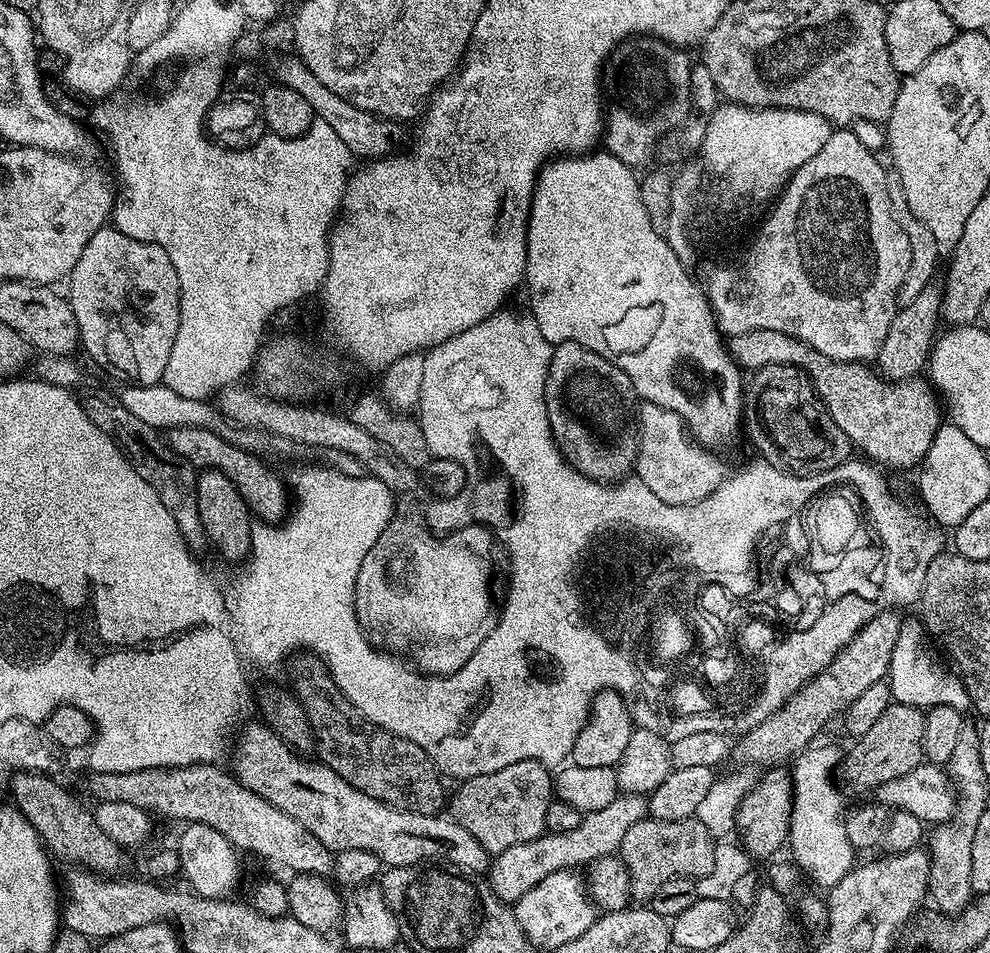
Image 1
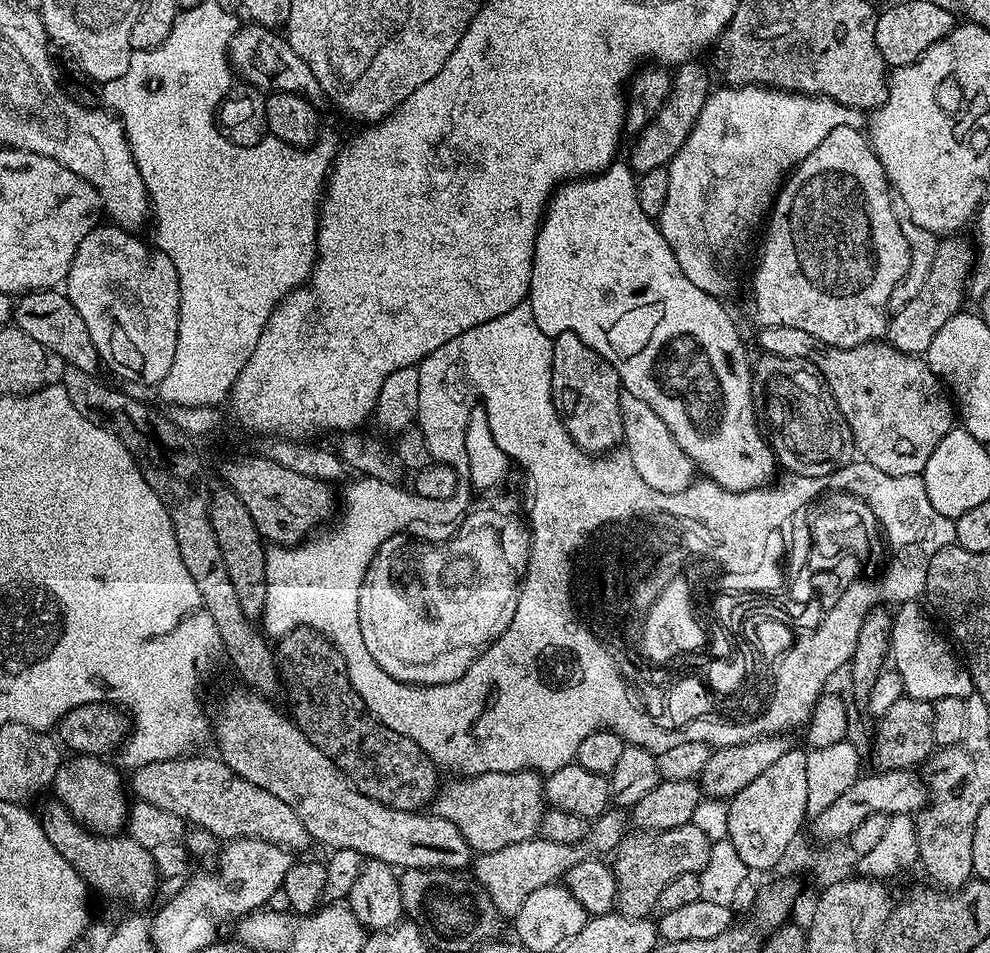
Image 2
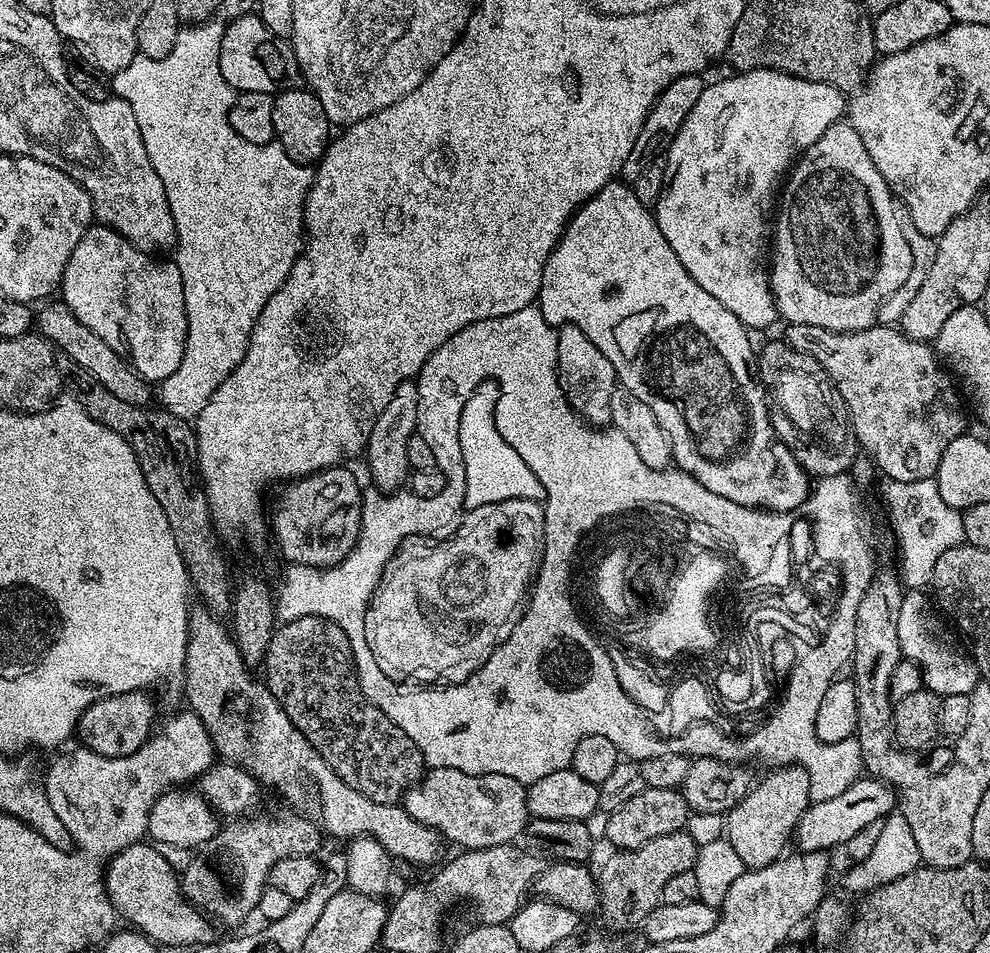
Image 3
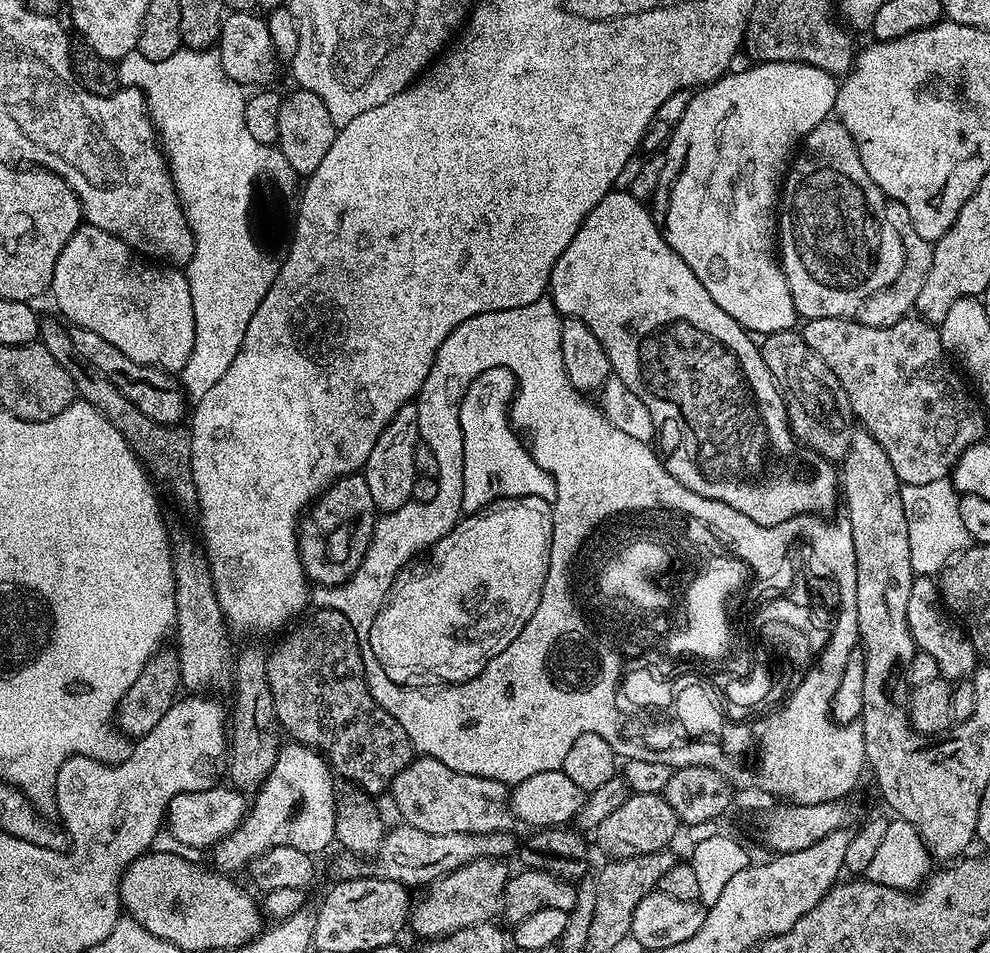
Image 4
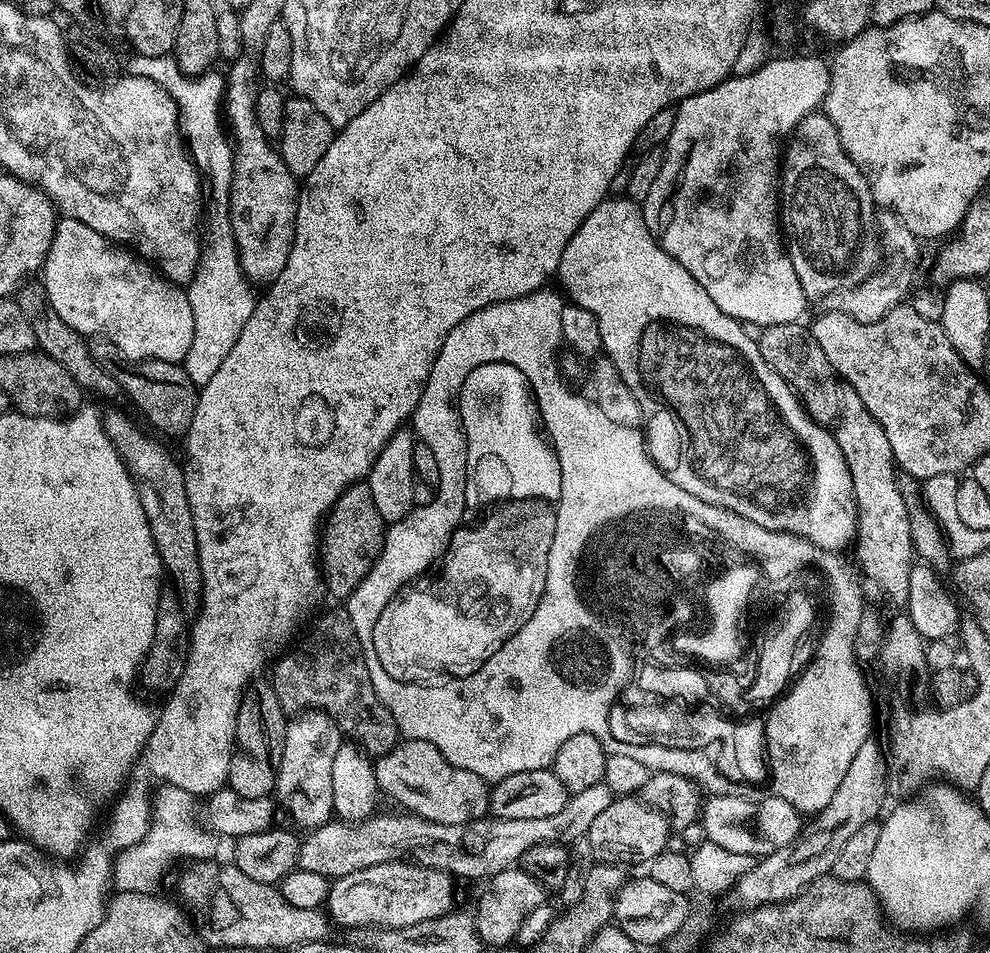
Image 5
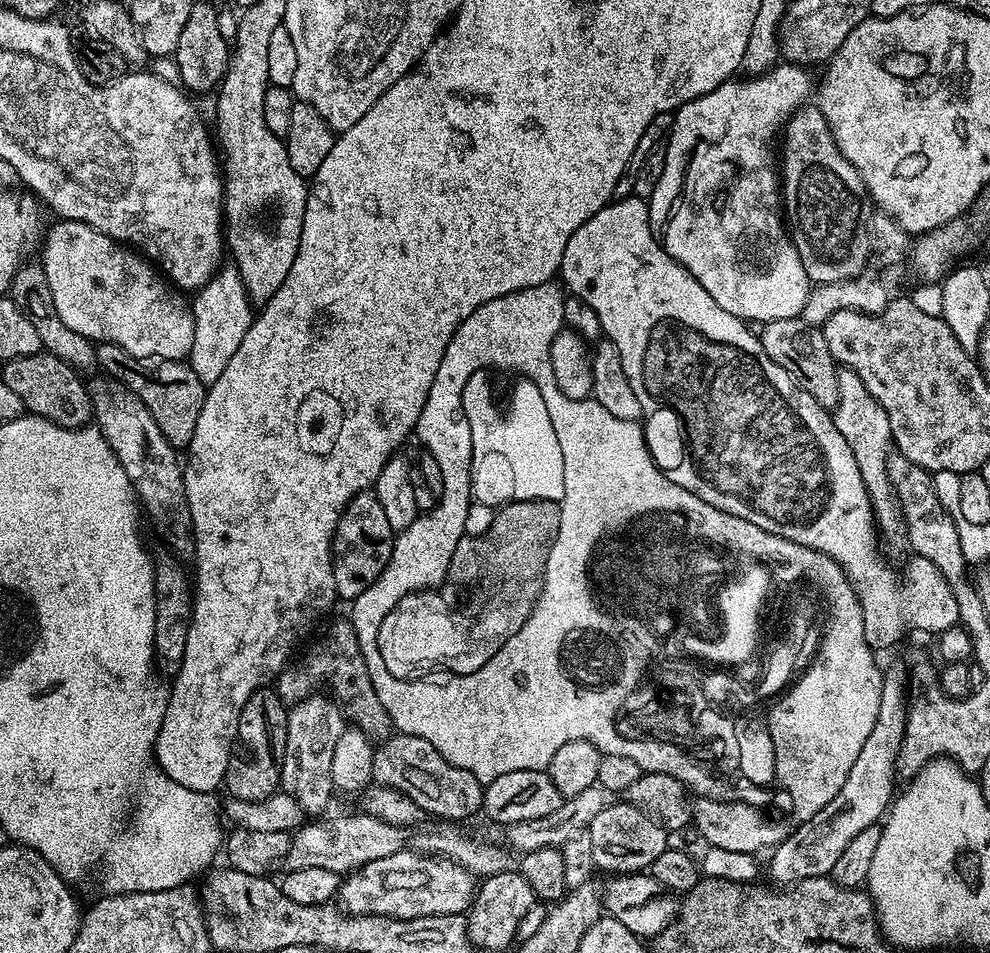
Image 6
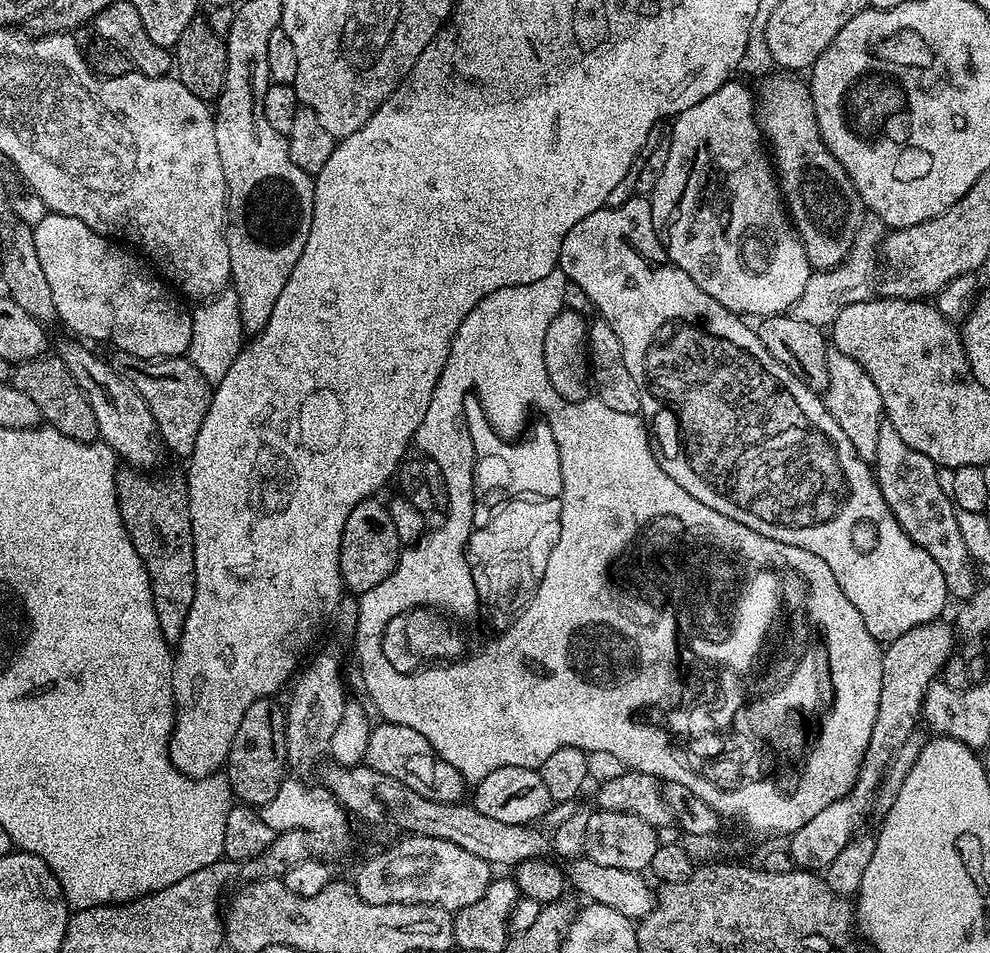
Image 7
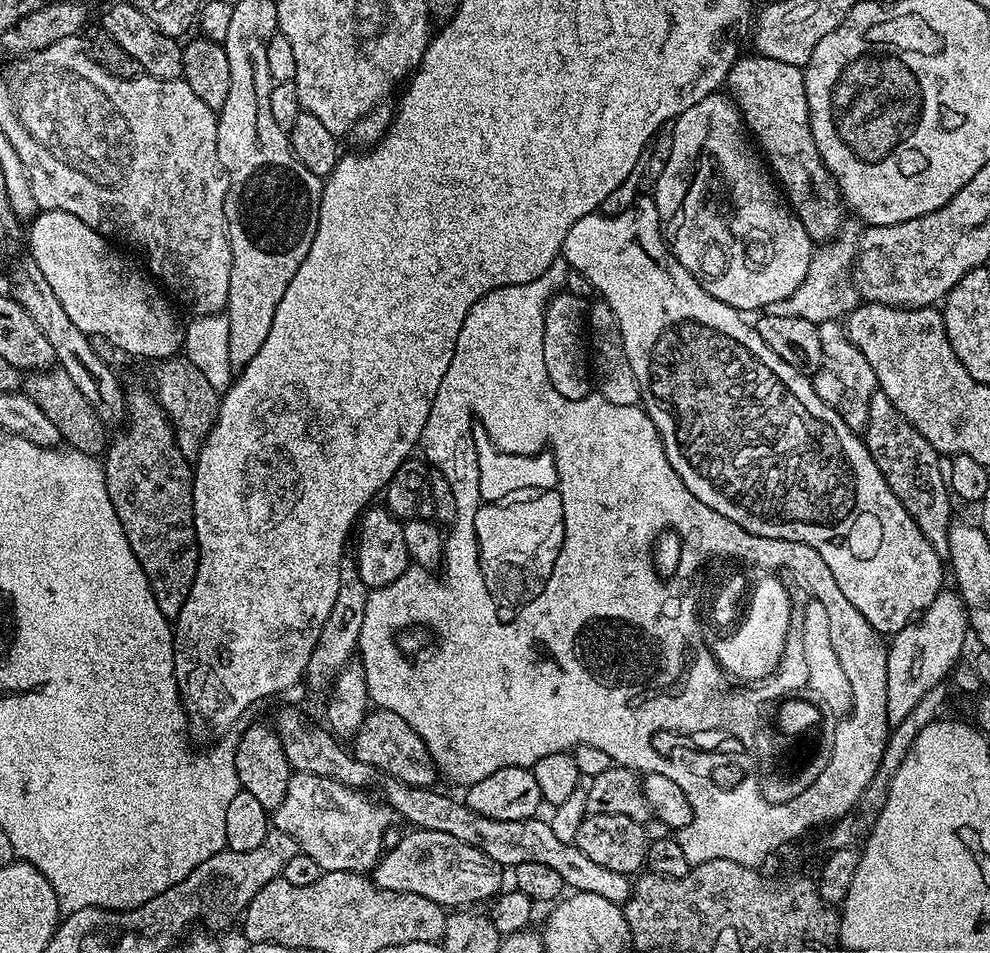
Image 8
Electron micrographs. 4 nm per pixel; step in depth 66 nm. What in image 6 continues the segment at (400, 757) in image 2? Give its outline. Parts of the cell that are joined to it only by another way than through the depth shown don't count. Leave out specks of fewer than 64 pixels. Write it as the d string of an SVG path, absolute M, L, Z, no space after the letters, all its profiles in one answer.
M351 619L336 620L301 660L293 659L280 671L274 681L274 691L279 694L281 700L295 702L305 700L309 694L323 689L320 687L328 683L327 691L340 705L345 717L373 741L383 742L393 735L392 719L390 714L386 714L386 706L378 702L378 694L372 685L370 660L364 656L367 656L365 649L360 646L360 639Z

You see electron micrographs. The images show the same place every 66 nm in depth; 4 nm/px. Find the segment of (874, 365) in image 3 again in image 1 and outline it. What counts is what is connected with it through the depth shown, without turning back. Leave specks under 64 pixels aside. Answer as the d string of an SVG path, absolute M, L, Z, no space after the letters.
M750 330L741 336L731 337L726 347L744 370L775 364L803 370L824 409L830 418L834 418L838 430L846 434L853 449L860 451L861 448L866 454L864 456L877 465L913 469L920 466L942 425L942 404L927 379L889 382L877 375L867 363L843 364L831 360L815 352L806 342L774 330Z

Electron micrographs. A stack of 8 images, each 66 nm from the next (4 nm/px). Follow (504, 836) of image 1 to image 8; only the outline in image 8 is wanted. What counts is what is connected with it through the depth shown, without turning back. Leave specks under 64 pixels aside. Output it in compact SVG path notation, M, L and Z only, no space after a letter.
M385 708L369 711L362 726L351 737L350 751L353 756L366 762L366 766L387 774L393 780L401 780L415 788L431 788L437 783L435 780L438 780L438 769L426 742L422 742L419 734L406 722L402 722L398 714Z

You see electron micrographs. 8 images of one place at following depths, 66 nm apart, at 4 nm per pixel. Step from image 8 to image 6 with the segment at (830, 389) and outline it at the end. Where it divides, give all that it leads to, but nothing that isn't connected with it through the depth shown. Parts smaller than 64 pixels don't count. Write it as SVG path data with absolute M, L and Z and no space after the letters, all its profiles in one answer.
M849 368L838 371L838 402L834 409L834 419L838 434L846 438L846 446L857 463L858 474L872 504L872 515L881 537L890 543L901 543L905 535L904 522L900 515L900 504L896 501L894 490L890 486L890 478L886 474L886 462L890 455L892 431L886 414L878 406L876 400L866 390L866 386Z

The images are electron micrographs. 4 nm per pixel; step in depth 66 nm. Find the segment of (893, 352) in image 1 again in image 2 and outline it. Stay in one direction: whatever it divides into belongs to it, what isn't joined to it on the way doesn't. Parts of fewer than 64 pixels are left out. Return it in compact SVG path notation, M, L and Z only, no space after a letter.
M953 234L937 243L934 262L930 266L930 274L926 274L926 282L922 282L922 290L918 290L918 294L914 294L914 298L906 302L904 309L889 319L887 343L894 345L900 352L905 352L907 356L920 356L927 353L930 342L934 342L934 334L938 334L938 330L942 330L942 326L946 326L946 322L950 322L950 318L954 318L956 313L961 311L963 304L960 303L964 300L964 292L966 296L974 267L974 248L969 241L968 245L966 241L959 240L960 238L959 235Z

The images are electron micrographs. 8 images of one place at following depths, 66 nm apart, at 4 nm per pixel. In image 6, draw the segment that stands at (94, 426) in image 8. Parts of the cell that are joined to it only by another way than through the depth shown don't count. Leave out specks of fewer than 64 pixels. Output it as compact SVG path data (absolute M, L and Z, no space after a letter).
M38 351L32 356L23 356L7 361L3 365L2 379L18 398L22 398L25 409L33 417L48 420L51 424L57 424L63 428L83 428L93 419L92 398L88 394L88 384L80 381L81 373L77 369L71 368L66 362L62 362L57 356L52 356L49 352Z

